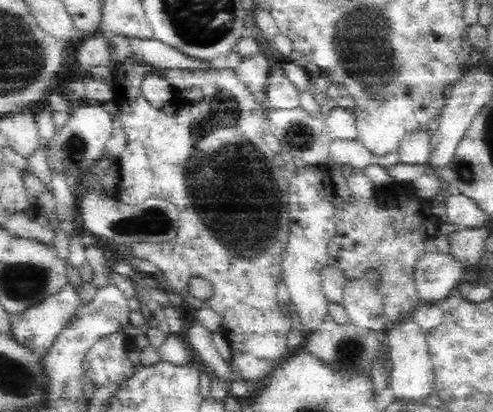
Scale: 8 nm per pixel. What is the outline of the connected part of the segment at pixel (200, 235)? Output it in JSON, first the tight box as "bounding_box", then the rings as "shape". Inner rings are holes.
{"bounding_box":[113,63,291,382],"shape":[[[126,63],[122,69],[117,69],[114,72],[115,89],[113,94],[113,102],[118,106],[118,109],[122,111],[122,119],[124,119],[124,125],[126,125],[126,132],[128,133],[128,139],[130,139],[130,145],[126,154],[120,157],[119,168],[117,169],[118,185],[115,193],[118,199],[123,203],[129,205],[137,205],[149,198],[164,199],[174,208],[179,214],[179,226],[177,227],[176,235],[168,240],[162,242],[154,242],[153,244],[136,244],[132,245],[133,254],[136,258],[142,258],[142,260],[148,260],[155,264],[165,276],[169,278],[169,284],[172,284],[176,290],[181,294],[181,297],[185,301],[187,306],[190,306],[193,310],[201,308],[210,308],[214,310],[218,316],[220,316],[220,334],[226,339],[228,347],[230,347],[230,362],[233,362],[240,369],[240,376],[245,378],[247,382],[255,382],[261,377],[274,373],[277,370],[282,360],[287,357],[291,351],[288,347],[288,341],[290,340],[289,331],[291,330],[290,322],[288,322],[284,311],[278,308],[278,305],[274,303],[276,298],[276,291],[279,284],[282,283],[284,271],[283,262],[284,255],[288,246],[290,236],[290,218],[289,218],[289,205],[288,205],[288,174],[283,170],[281,166],[276,164],[275,152],[269,148],[269,144],[264,141],[264,135],[267,131],[266,113],[267,108],[260,106],[256,100],[254,100],[250,90],[238,80],[238,76],[233,70],[214,70],[214,72],[198,73],[188,70],[159,70],[152,72],[154,75],[164,78],[166,82],[172,85],[173,88],[177,88],[181,93],[188,92],[192,88],[200,88],[202,101],[200,104],[196,102],[184,101],[181,105],[176,107],[164,107],[156,108],[146,97],[144,97],[142,91],[142,82],[146,80],[148,76],[148,68],[139,67],[134,63]],[[194,277],[198,277],[198,280],[210,280],[212,286],[214,286],[213,294],[206,300],[200,300],[194,297],[190,293],[190,280],[194,280]]]}

